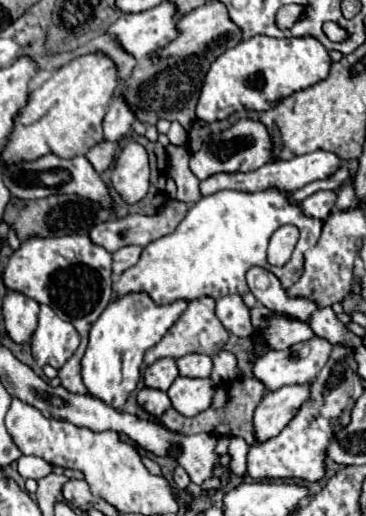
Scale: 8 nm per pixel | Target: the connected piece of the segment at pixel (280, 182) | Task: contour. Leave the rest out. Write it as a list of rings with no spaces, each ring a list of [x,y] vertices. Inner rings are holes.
[[[315,150],[315,152],[309,152],[309,154],[301,154],[301,156],[295,156],[291,160],[277,160],[273,164],[265,164],[253,172],[233,172],[233,174],[227,174],[227,172],[219,172],[219,174],[211,174],[209,178],[201,180],[201,194],[203,196],[209,196],[209,194],[215,194],[219,190],[225,190],[225,188],[231,188],[231,190],[243,190],[243,192],[257,192],[257,190],[265,190],[269,186],[275,186],[275,188],[281,188],[281,190],[287,190],[287,192],[293,192],[297,188],[303,188],[305,184],[313,182],[313,180],[323,180],[327,178],[331,172],[335,172],[335,168],[341,164],[341,160],[333,154],[333,152],[325,152],[325,150]]]

